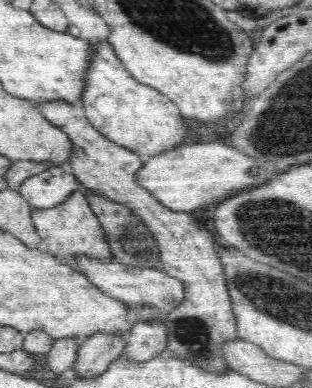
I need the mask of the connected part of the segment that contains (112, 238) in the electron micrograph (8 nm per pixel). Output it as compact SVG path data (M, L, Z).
M86 190L86 200L95 216L100 220L106 241L109 243L116 261L133 268L161 268L161 265L158 263L160 248L156 245L152 232L146 228L144 220L140 220L140 217L136 216L128 206L107 199L99 195L98 192Z

